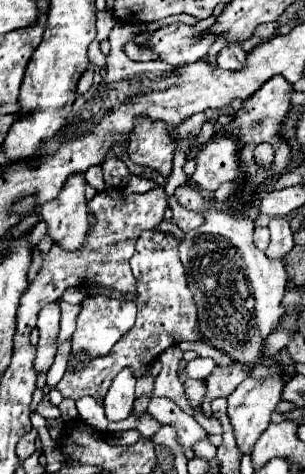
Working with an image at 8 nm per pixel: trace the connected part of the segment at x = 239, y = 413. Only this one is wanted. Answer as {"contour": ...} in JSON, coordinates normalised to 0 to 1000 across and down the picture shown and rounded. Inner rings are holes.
{"contour":[[[895,772],[895,793],[869,797],[862,806],[836,806],[836,797],[803,797],[777,823],[744,840],[751,848],[751,886],[764,899],[764,916],[777,928],[777,945],[790,958],[823,958],[830,941],[843,932],[843,924],[875,907],[882,890],[889,890],[889,869],[902,865],[908,848],[921,844],[921,823],[928,823],[928,797],[915,793],[921,772]]]}

